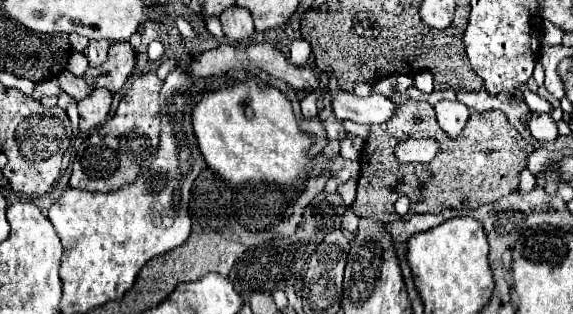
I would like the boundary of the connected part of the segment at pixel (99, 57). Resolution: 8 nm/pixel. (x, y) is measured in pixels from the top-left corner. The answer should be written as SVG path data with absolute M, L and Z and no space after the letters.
M107 39L89 41L89 45L87 45L87 49L83 51L83 55L87 57L87 61L89 61L91 67L101 65L101 63L107 59Z

